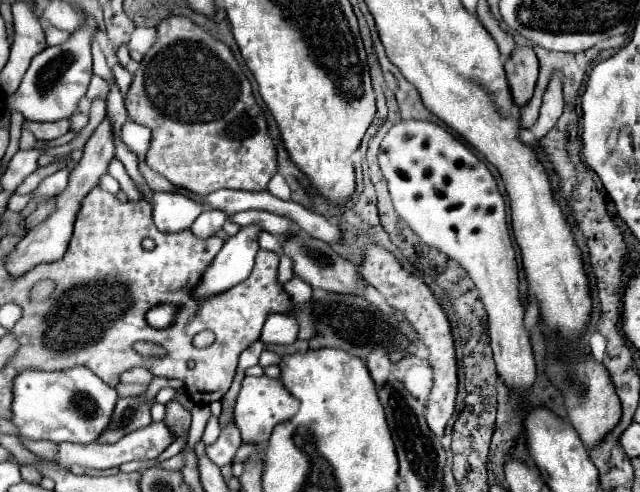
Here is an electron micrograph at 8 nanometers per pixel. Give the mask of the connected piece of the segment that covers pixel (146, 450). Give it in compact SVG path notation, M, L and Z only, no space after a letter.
M152 422L140 430L134 430L130 434L126 434L124 438L120 438L116 444L98 444L92 442L88 446L76 446L76 444L56 444L58 452L56 452L56 464L64 466L64 468L72 468L72 466L84 466L84 468L94 468L94 470L104 470L104 468L114 468L120 466L124 462L132 462L132 460L156 460L170 444L172 444L172 434L168 432L168 426L164 422Z

